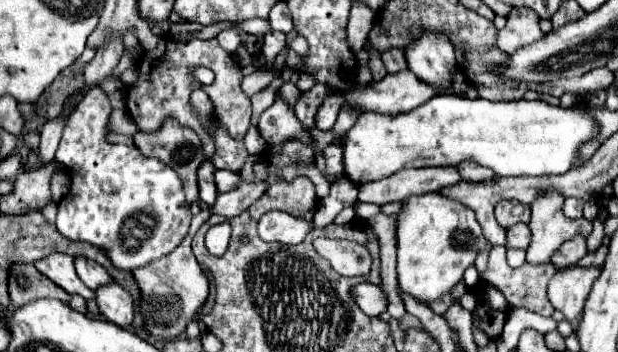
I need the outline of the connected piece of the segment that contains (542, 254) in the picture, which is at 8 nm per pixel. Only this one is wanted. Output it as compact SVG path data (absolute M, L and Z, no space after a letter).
M545 190L545 194L539 194L533 202L531 202L531 244L527 248L527 262L529 264L547 264L551 262L553 252L569 238L573 238L575 234L581 234L585 238L592 232L592 222L587 222L585 218L577 218L571 220L563 214L563 202L565 196L559 190Z

